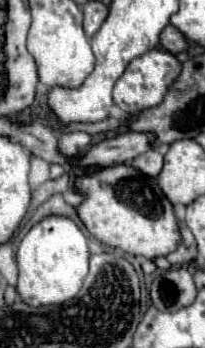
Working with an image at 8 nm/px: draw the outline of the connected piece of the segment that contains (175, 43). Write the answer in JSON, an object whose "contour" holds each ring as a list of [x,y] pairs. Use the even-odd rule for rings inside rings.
{"contour":[[[167,26],[165,30],[163,30],[163,36],[161,36],[161,46],[163,48],[167,48],[169,52],[173,52],[173,54],[179,54],[179,52],[183,52],[183,50],[187,50],[189,48],[189,40],[175,28],[175,26]]]}

